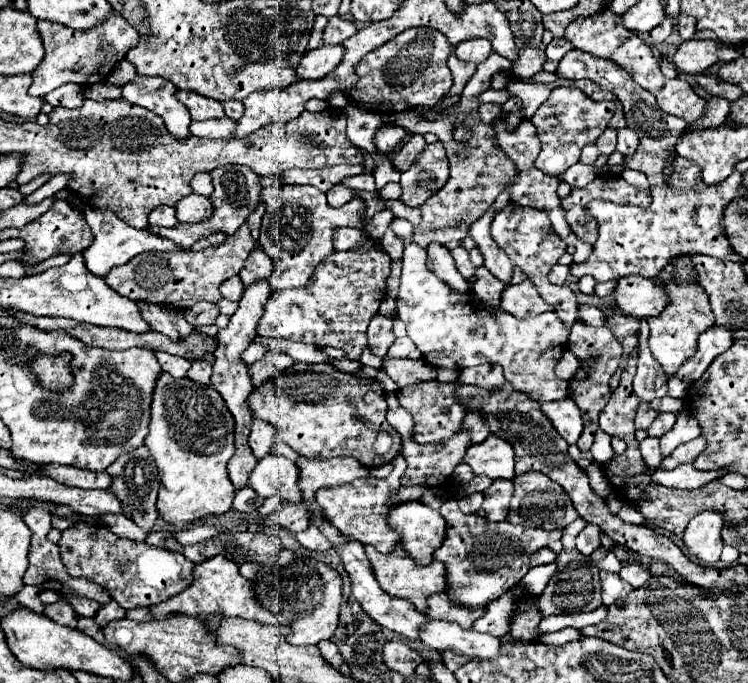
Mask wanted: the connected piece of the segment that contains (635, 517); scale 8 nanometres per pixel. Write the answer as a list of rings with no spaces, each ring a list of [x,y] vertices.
[[[623,503],[623,507],[621,507],[621,511],[617,513],[625,523],[645,523],[645,517],[631,505],[631,503]]]

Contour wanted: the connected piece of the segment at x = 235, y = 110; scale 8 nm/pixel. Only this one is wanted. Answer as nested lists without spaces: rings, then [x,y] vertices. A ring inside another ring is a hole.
[[[225,101],[223,107],[225,107],[225,117],[229,117],[233,121],[239,119],[239,115],[243,115],[243,103],[241,101]]]

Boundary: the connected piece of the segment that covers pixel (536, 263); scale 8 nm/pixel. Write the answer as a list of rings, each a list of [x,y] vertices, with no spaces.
[[[507,205],[503,211],[499,211],[491,223],[491,235],[499,243],[499,247],[509,255],[509,259],[525,271],[525,275],[533,281],[541,297],[545,297],[547,303],[551,303],[559,313],[573,313],[571,307],[577,305],[575,293],[565,287],[557,287],[547,281],[549,269],[557,263],[557,259],[565,253],[565,243],[551,231],[551,221],[543,211],[535,211],[533,207],[519,207],[519,205]]]

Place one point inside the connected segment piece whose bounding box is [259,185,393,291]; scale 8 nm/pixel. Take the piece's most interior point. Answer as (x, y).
(298, 226)

